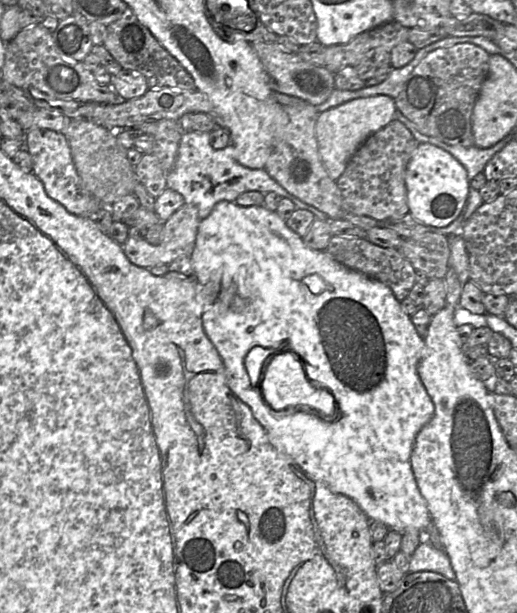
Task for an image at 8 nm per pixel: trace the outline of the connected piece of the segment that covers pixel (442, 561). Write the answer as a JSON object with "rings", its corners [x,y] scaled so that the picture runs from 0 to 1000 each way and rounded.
{"rings":[[[822,881],[795,905],[789,933],[839,933],[870,946],[882,946],[880,931],[861,899],[838,892]]]}

